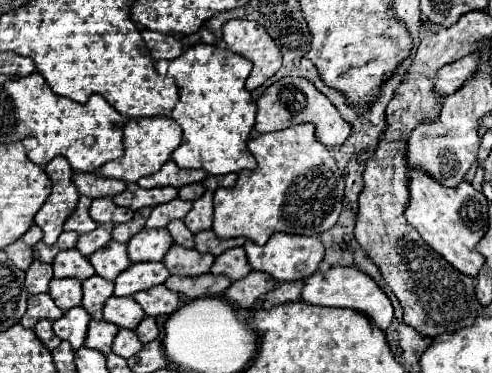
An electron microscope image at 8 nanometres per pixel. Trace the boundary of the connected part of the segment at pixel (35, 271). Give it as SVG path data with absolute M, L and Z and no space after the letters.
M33 261L31 267L29 267L27 273L25 273L27 293L29 293L29 295L47 293L51 279L53 279L53 269L51 269L51 265L41 263L41 261Z

